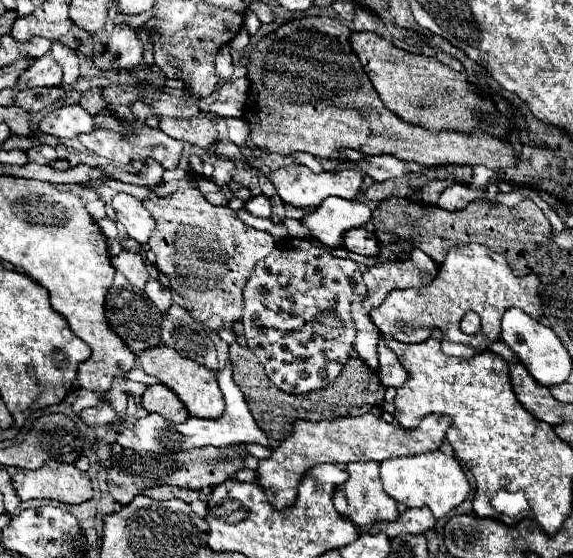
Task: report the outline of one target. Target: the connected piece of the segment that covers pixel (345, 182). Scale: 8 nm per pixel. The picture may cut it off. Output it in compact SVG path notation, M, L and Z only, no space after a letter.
M282 166L282 168L270 170L266 174L266 178L276 186L278 196L282 198L284 204L290 204L294 208L316 208L328 196L342 196L342 198L348 198L348 200L360 198L362 182L364 182L366 174L362 170L356 170L356 168L344 168L336 174L330 174L330 172L314 174L306 166Z

